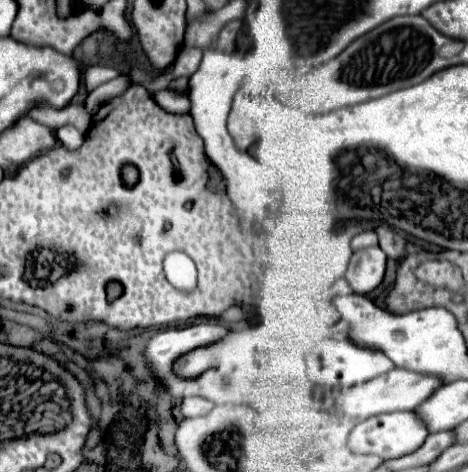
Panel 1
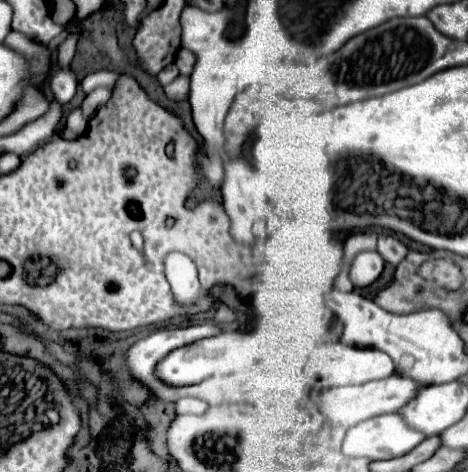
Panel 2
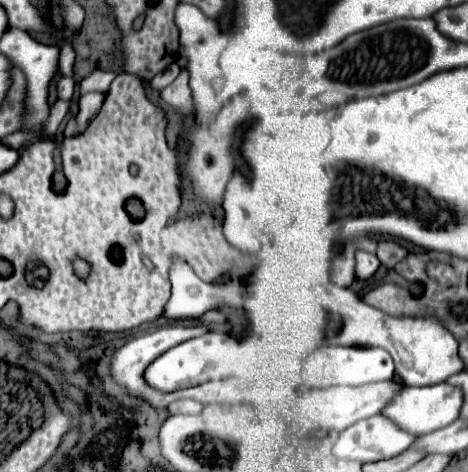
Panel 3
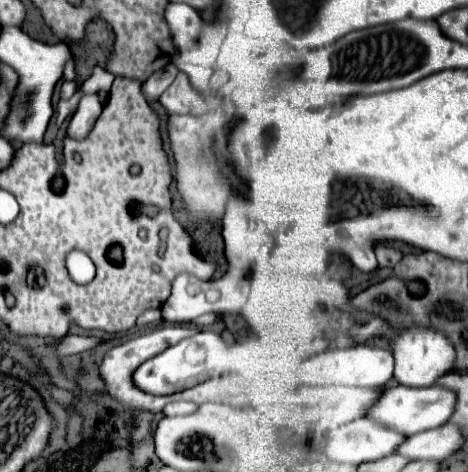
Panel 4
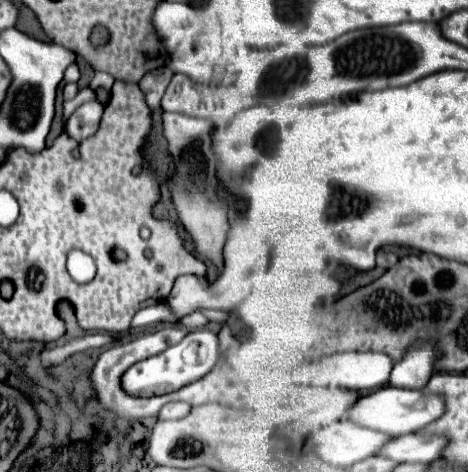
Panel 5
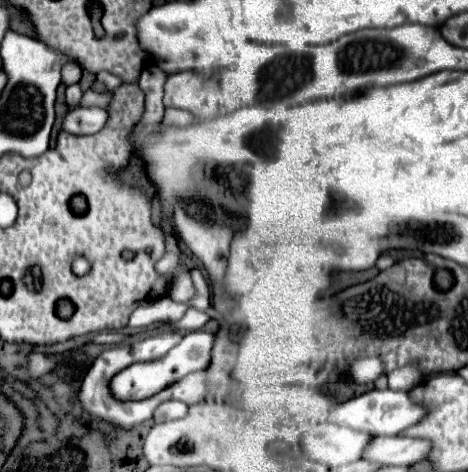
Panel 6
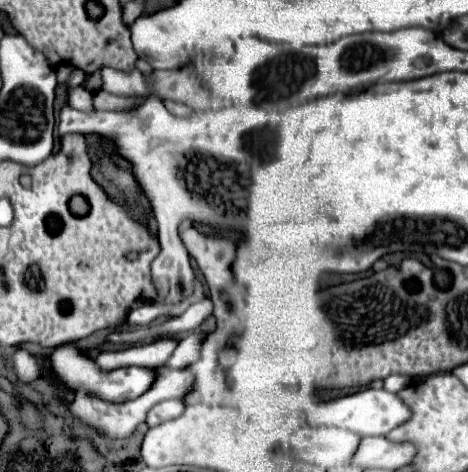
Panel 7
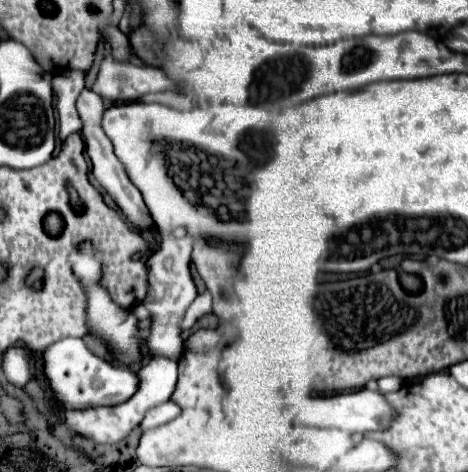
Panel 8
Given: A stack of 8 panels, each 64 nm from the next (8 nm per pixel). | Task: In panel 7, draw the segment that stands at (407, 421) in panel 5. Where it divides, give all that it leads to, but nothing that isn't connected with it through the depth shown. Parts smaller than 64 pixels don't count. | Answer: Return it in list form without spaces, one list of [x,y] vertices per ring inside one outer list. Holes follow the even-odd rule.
[[[368,388],[368,390],[322,404],[318,410],[310,414],[310,424],[332,424],[338,428],[348,428],[360,436],[386,436],[388,432],[408,422],[410,418],[412,418],[412,412],[398,394],[392,394],[388,390]]]

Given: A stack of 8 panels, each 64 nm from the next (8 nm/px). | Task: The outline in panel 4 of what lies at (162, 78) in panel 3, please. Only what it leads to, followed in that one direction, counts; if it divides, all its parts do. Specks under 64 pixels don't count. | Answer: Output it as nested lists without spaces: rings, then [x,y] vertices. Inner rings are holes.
[[[168,64],[168,68],[162,68],[160,72],[154,72],[146,82],[144,82],[144,94],[148,100],[156,100],[160,98],[160,94],[172,84],[172,80],[176,78],[178,68],[174,64]]]

